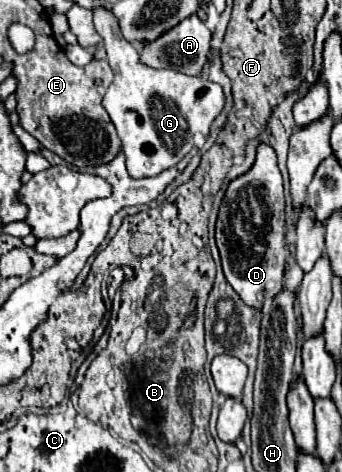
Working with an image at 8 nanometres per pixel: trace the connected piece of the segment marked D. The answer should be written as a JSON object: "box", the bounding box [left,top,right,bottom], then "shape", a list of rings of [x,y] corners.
{"box":[216,143,288,309],"shape":[[[260,143],[254,167],[228,185],[216,221],[216,243],[226,281],[244,303],[258,309],[266,299],[280,293],[284,281],[284,261],[288,255],[284,249],[284,203],[276,153],[270,145]]]}

